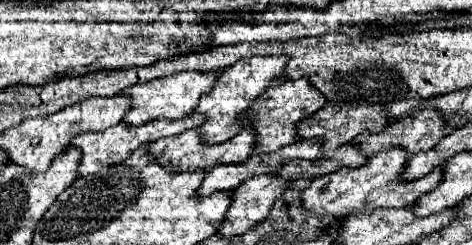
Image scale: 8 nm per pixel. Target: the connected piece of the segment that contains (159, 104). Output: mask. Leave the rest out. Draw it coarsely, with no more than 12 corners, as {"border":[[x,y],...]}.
{"border":[[186,71],[132,85],[124,123],[182,117],[220,73]]}

